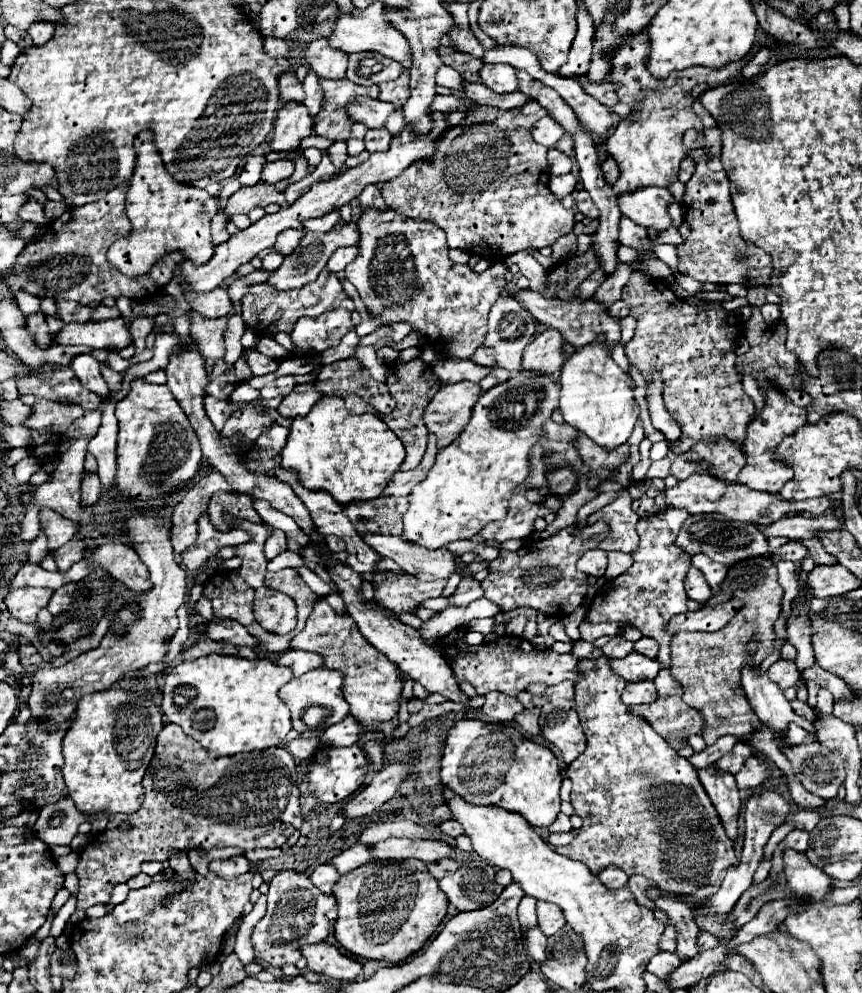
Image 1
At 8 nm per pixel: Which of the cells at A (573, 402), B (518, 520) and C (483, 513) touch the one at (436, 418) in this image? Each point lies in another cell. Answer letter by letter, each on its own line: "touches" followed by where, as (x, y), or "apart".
A: apart
B: apart
C: touches (466, 423)

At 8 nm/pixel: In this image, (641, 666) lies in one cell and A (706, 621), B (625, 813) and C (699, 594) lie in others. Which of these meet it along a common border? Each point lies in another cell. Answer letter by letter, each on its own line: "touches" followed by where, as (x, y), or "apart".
A: apart
B: touches (615, 672)
C: apart

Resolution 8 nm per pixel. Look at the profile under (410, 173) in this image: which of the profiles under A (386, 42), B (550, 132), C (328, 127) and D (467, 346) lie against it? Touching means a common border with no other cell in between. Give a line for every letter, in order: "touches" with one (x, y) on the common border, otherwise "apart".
A: apart
B: touches (531, 134)
C: apart
D: touches (424, 220)

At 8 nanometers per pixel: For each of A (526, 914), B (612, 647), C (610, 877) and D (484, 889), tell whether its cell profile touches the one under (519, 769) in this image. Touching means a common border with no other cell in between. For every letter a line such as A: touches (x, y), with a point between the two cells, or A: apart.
A: apart
B: apart
C: apart
D: apart

